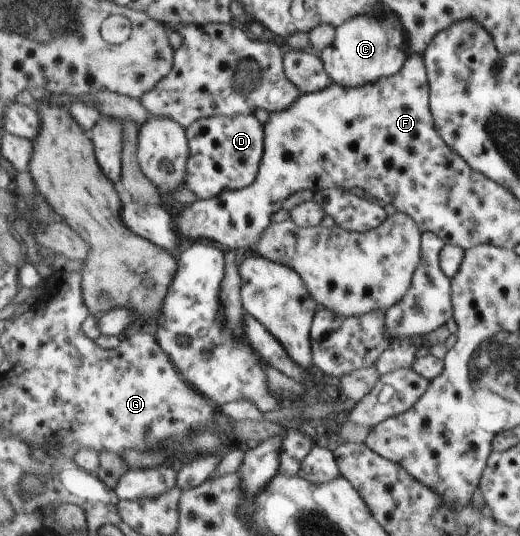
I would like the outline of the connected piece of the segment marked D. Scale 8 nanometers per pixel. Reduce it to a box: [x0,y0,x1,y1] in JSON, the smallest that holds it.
[185,114,265,200]

